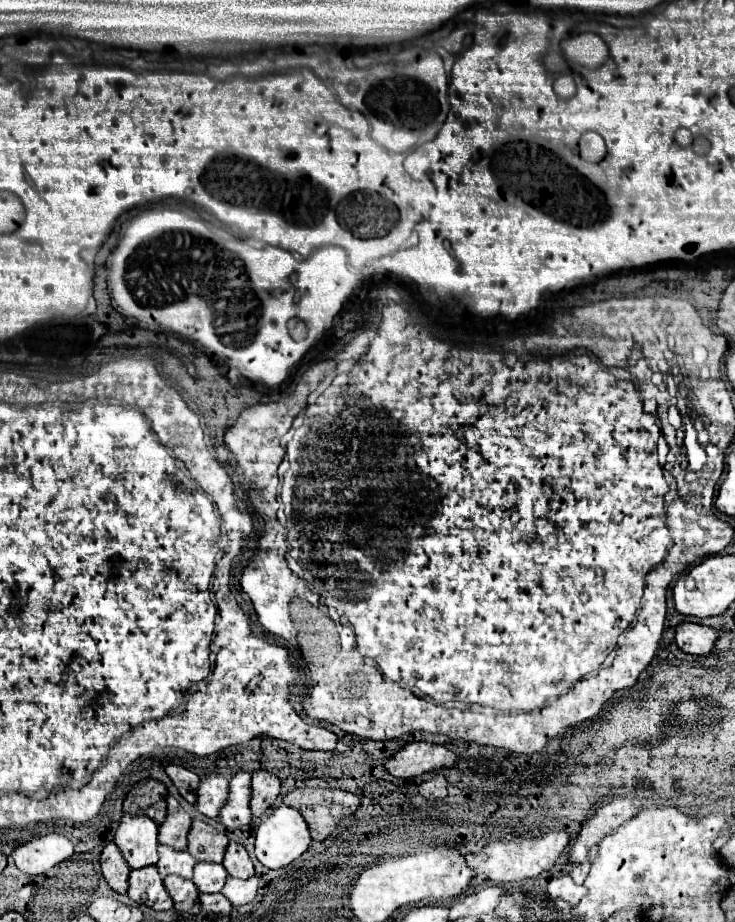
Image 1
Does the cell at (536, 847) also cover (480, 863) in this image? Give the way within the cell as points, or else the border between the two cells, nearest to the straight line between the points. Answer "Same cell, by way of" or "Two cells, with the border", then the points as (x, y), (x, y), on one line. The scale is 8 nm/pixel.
Same cell, by way of (482, 865)

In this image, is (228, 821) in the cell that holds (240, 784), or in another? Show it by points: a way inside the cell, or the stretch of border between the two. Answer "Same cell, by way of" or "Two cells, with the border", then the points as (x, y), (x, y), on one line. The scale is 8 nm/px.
Same cell, by way of (237, 789), (233, 810), (226, 817)

